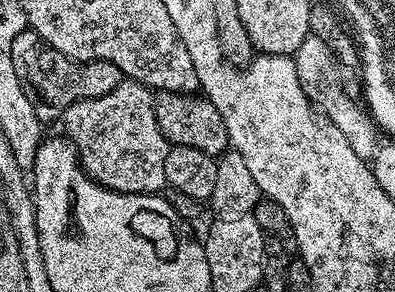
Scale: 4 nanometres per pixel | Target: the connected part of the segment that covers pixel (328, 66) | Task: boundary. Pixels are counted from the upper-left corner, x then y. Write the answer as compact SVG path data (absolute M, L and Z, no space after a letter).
M310 35L297 48L295 60L297 62L297 78L303 91L309 97L309 101L320 110L324 120L343 133L347 143L351 143L355 155L366 159L372 158L379 144L379 130L373 124L373 118L370 117L368 108L358 98L357 102L345 90L345 81L341 78L340 67L337 66L339 57L334 53L331 45Z

